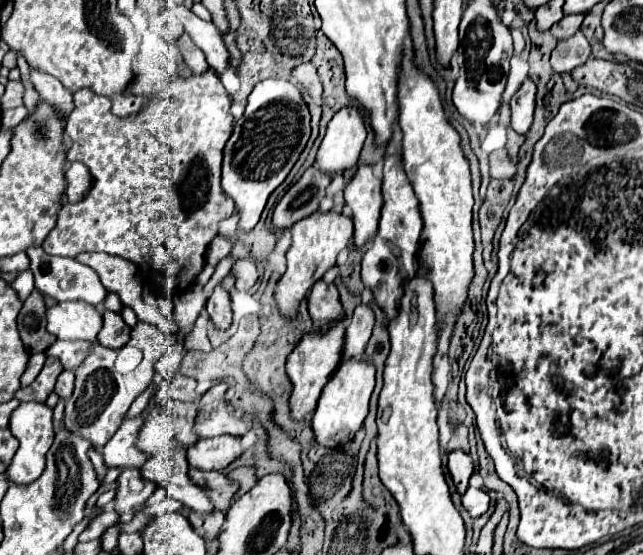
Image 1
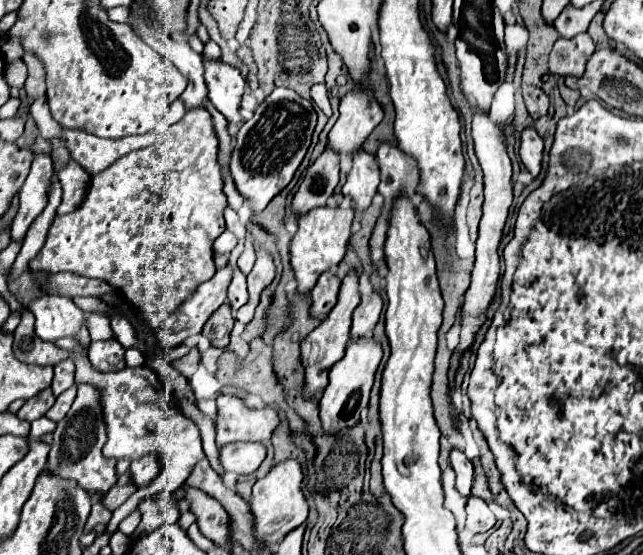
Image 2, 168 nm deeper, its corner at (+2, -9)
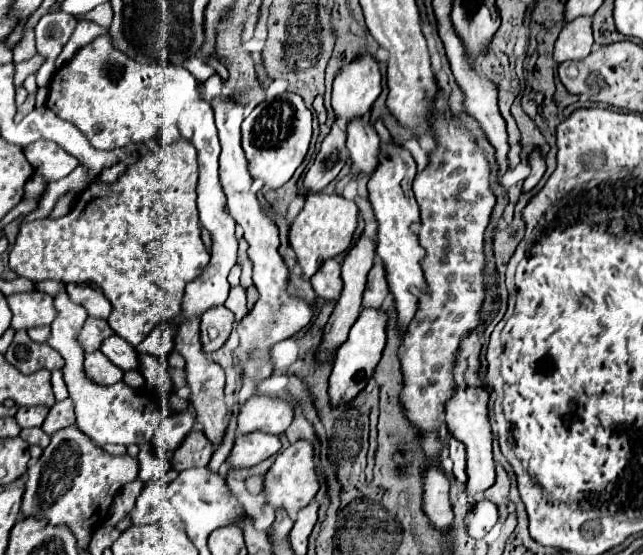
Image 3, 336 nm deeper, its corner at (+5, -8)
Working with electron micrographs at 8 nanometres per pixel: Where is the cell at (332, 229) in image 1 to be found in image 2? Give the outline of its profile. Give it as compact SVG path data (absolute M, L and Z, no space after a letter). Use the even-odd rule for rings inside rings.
M318 207L298 219L298 231L290 245L290 265L296 275L298 293L308 293L324 271L336 267L344 259L346 245L350 239L352 219L354 219L354 211L340 207Z

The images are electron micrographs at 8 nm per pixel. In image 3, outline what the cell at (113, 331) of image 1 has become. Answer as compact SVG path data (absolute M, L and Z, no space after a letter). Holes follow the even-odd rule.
M99 350L85 356L83 372L91 382L97 382L103 386L111 386L123 380L123 370L117 368L113 362L109 362L109 358L105 358L105 354Z

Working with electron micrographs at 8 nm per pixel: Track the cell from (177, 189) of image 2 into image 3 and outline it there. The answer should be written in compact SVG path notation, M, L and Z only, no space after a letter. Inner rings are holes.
M183 138L163 150L143 154L137 164L127 168L119 182L87 186L67 216L21 224L15 246L9 252L9 268L31 282L95 282L101 286L113 308L107 318L109 326L129 344L141 344L153 326L175 322L181 316L185 286L209 264L209 252L201 240L201 224L195 204L197 168L197 150Z

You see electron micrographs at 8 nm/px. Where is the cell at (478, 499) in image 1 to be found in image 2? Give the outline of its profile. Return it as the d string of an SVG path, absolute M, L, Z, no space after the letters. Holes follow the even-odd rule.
M470 495L468 503L466 503L466 529L472 533L484 533L490 527L494 527L496 517L490 511L488 503L480 497Z

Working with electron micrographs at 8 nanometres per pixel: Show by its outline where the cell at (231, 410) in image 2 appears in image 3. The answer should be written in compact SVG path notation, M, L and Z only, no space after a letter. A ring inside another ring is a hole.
M251 396L237 416L237 432L247 434L261 430L267 434L283 434L293 422L293 408L271 396Z

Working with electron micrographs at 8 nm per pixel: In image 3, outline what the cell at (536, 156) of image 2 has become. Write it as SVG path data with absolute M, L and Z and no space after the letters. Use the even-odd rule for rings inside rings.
M533 152L533 154L531 154L531 174L529 174L527 180L525 180L523 190L525 190L525 192L533 190L533 188L537 186L537 182L543 178L543 174L545 174L545 160L541 158L539 152Z

